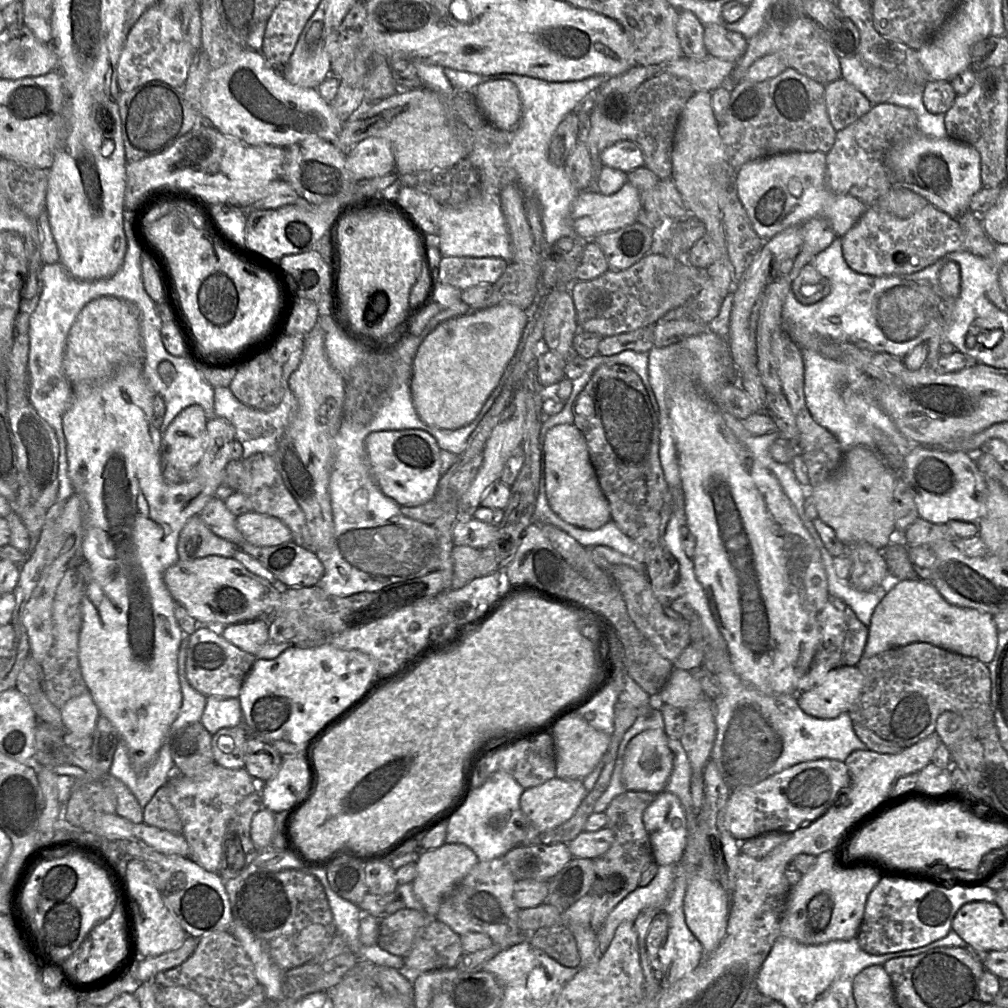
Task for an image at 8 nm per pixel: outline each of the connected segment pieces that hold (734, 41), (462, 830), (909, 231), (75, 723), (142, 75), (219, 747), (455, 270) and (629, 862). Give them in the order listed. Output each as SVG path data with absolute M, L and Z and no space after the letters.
M717 24L703 26L703 32L704 45L709 55L737 63L746 52L747 40L739 33Z
M495 773L481 787L474 788L464 806L452 816L447 824L445 843L468 846L479 861L503 857L517 846L537 843L535 840L541 831L520 807L520 798L524 791L525 789L509 773Z
M930 203L908 218L899 218L873 204L841 237L841 244L849 267L871 276L913 274L949 253L965 250L964 235L957 219Z
M89 691L71 698L61 708L65 731L75 735L93 735L100 711Z
M156 3L142 13L127 35L117 65L119 89L121 92L131 91L152 81L183 88L195 53L184 39L179 13Z
M242 725L221 728L212 735L212 752L217 764L228 769L244 768L245 743L248 731Z
M444 256L440 261L437 281L461 291L483 283L494 284L509 263L499 257Z
M625 791L616 796L607 807L606 827L614 834L610 848L601 856L591 859L594 862L595 878L591 886L592 915L590 926L599 930L613 908L639 886L639 880L653 860L649 835L643 824L643 813L654 800L656 794L646 791Z

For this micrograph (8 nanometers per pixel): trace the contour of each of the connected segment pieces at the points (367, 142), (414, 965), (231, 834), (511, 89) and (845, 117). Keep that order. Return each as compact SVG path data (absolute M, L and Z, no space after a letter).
M369 137L357 143L346 155L346 167L354 180L385 176L396 171L390 143Z
M435 919L416 937L399 971L413 982L424 972L455 968L463 954L460 935Z
M255 791L237 805L223 838L222 858L218 874L225 880L241 875L258 855L250 836L253 816L263 808L261 794Z
M509 80L488 81L473 91L487 120L503 131L514 130L522 117L522 104L516 85Z
M842 78L825 85L825 103L836 132L845 129L872 108L865 95Z

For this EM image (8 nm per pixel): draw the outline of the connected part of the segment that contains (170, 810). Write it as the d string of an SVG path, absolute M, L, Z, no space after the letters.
M169 780L155 792L144 807L143 822L176 834L182 834L182 821L170 801Z

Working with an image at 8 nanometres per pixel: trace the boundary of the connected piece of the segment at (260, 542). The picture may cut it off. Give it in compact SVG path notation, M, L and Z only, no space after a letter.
M256 512L240 514L235 524L245 540L255 546L277 546L291 541L290 529L270 515Z

